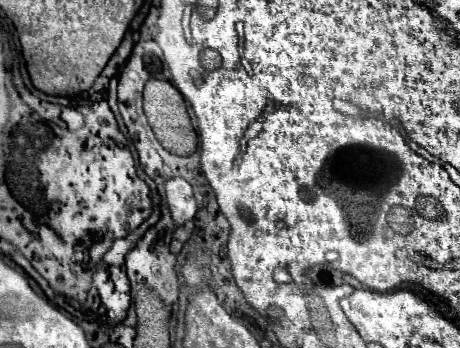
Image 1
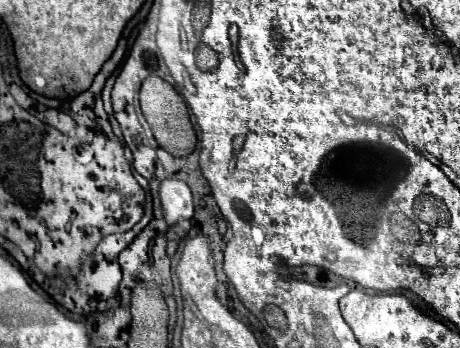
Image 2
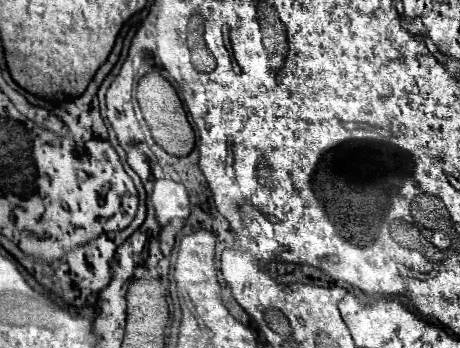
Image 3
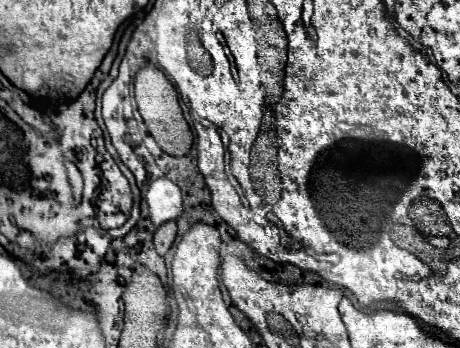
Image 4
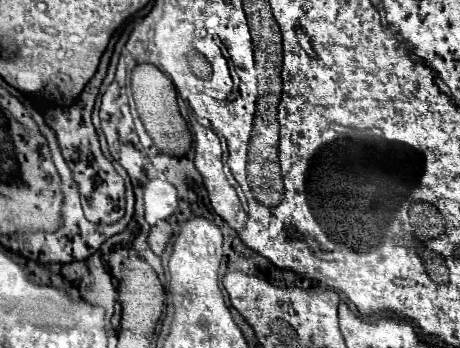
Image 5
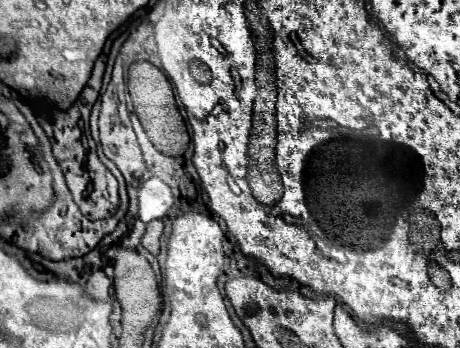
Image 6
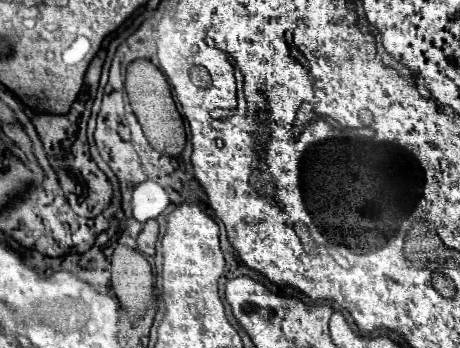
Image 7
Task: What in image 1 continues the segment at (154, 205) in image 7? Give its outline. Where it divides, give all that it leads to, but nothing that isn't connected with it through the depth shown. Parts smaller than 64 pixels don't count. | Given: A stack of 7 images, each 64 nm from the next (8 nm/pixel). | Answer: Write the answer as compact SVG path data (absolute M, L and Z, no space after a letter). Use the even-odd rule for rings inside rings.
M184 178L166 180L166 204L176 226L184 224L186 220L194 220L198 210L192 186Z

